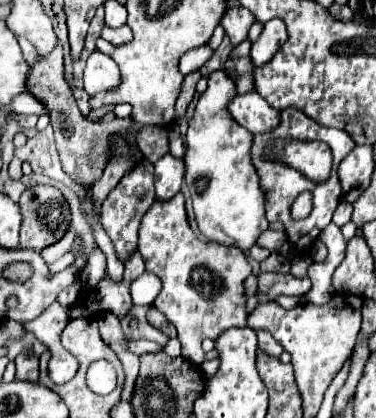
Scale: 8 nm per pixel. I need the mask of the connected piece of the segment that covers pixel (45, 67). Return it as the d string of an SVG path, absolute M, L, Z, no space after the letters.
M60 42L56 44L56 48L50 54L40 56L38 62L30 68L28 80L26 80L26 90L32 96L36 96L46 106L46 110L50 114L50 122L54 128L54 140L56 140L56 148L60 154L62 170L82 186L84 186L84 182L96 182L102 176L102 170L106 166L110 132L130 130L133 124L132 120L128 117L114 119L112 122L94 124L94 122L88 122L80 114L76 100L72 96L72 90L70 90L66 76L64 76L64 60L62 60L62 44Z

